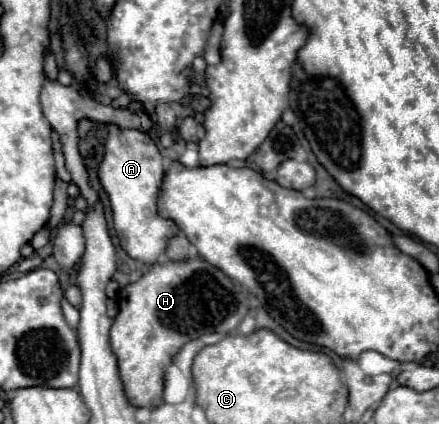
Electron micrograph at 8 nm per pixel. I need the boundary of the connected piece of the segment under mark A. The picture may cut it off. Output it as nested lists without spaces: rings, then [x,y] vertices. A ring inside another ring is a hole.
[[[115,125],[107,129],[105,155],[99,165],[99,181],[109,197],[114,229],[123,251],[129,257],[147,263],[157,263],[167,249],[169,239],[179,231],[175,221],[161,217],[157,209],[163,175],[161,153],[149,135],[137,129],[117,129]]]

